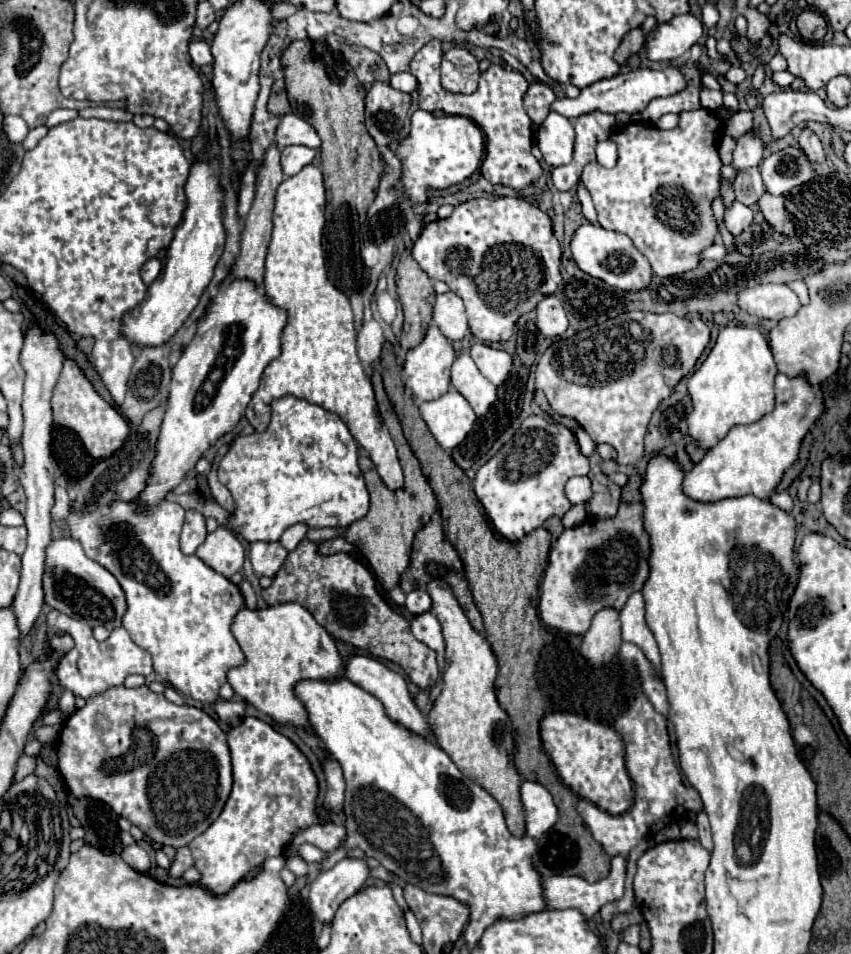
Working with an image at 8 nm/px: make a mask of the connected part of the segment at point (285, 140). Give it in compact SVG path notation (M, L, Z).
M286 114L280 118L280 124L276 128L276 144L280 148L290 146L290 144L320 148L320 138L306 120L302 120L296 114Z

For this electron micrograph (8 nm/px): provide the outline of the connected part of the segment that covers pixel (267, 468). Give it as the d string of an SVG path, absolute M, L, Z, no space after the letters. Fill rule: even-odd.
M282 396L282 398L276 398L272 400L270 404L270 424L264 432L254 432L250 436L238 436L228 454L220 460L220 468L218 468L218 478L220 482L230 490L232 498L234 498L234 512L230 514L230 530L234 534L240 534L246 542L276 542L280 540L282 532L294 524L306 524L308 528L346 528L350 526L352 522L360 520L362 516L366 516L368 512L368 502L370 502L370 496L368 496L368 490L366 490L366 484L364 484L364 478L362 478L362 472L358 468L358 444L356 440L352 438L352 434L348 432L346 424L334 414L334 412L328 412L316 404L310 404L306 400L298 400L294 396Z

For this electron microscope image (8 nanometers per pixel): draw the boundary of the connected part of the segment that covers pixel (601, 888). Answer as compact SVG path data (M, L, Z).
M616 856L612 860L610 874L604 880L596 882L596 884L588 884L584 878L578 878L578 876L550 876L550 878L544 878L544 896L546 896L546 902L548 902L550 908L558 908L558 910L576 908L586 918L592 918L604 904L622 898L622 894L624 894L624 876L626 876L626 860L622 856Z

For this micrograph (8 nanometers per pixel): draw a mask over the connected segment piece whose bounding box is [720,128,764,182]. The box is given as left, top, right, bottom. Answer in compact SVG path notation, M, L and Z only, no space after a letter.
M754 128L754 136L752 134L744 134L742 138L738 138L736 142L736 148L732 152L732 162L722 166L722 180L726 182L734 182L736 174L746 170L746 168L752 168L752 166L758 166L762 162L762 148L764 148L764 142L760 138L760 132L758 128Z

